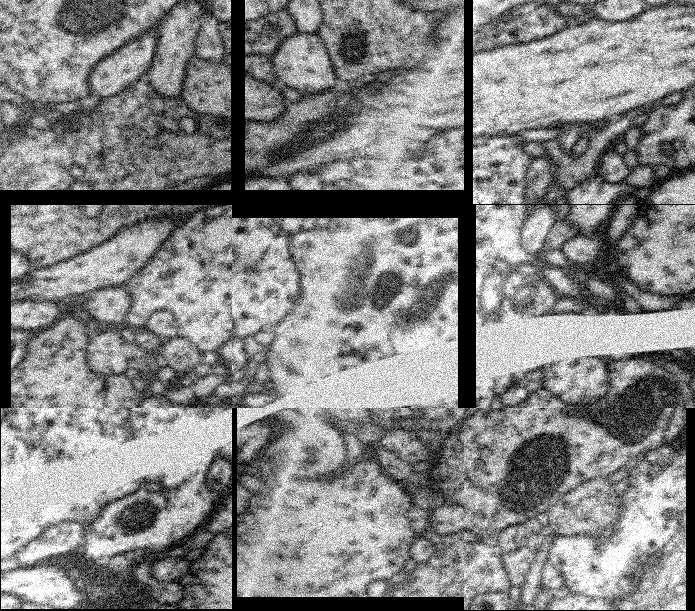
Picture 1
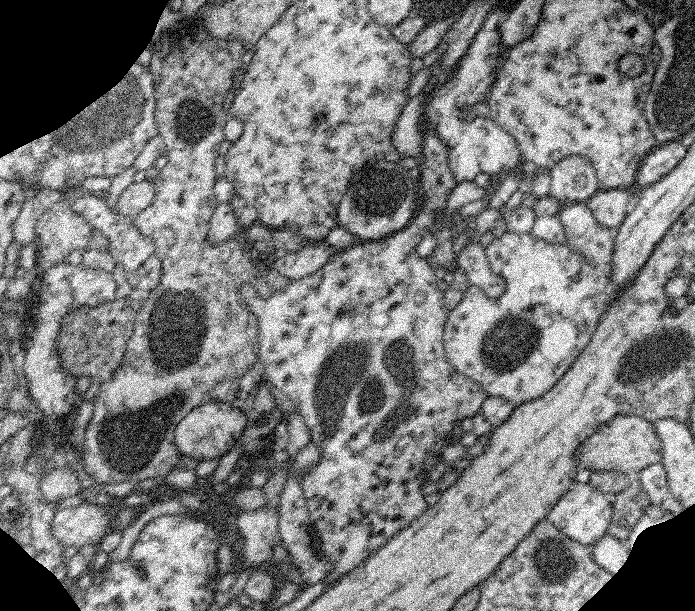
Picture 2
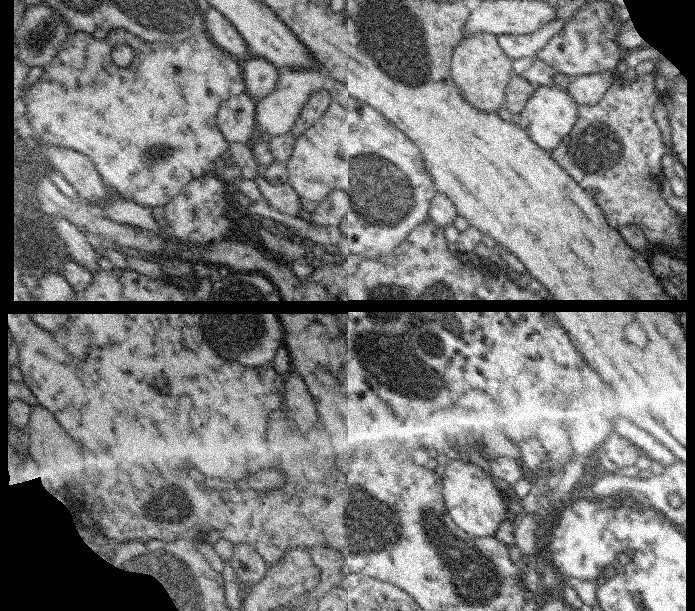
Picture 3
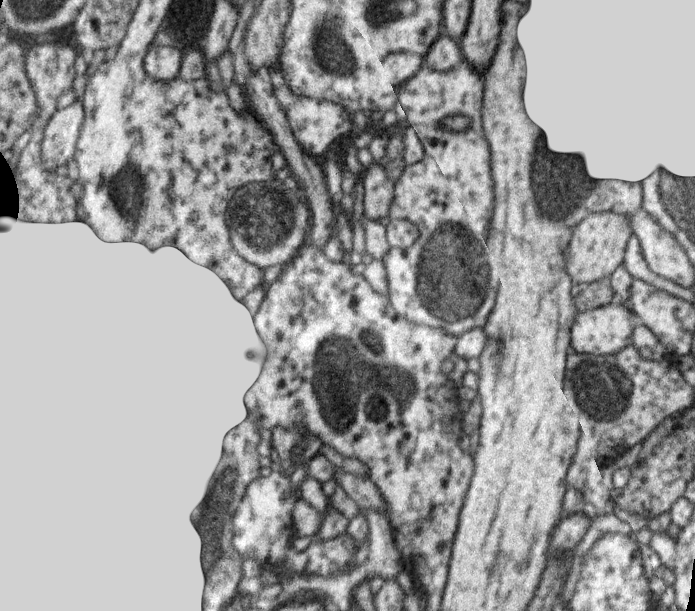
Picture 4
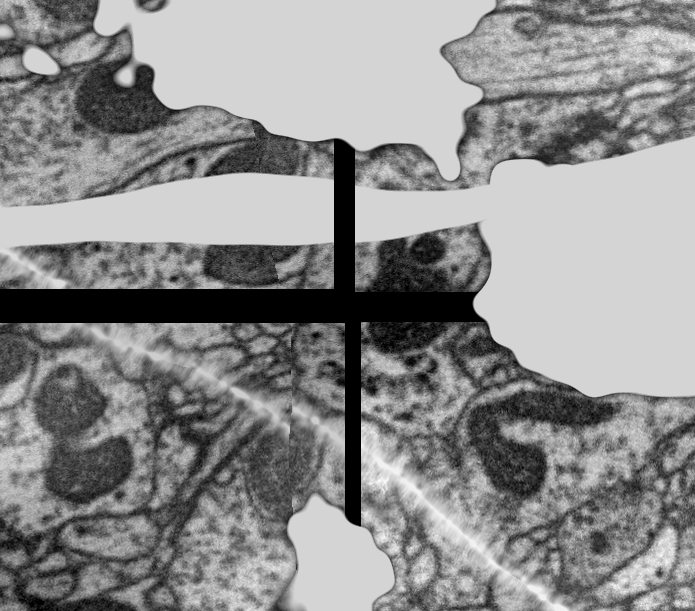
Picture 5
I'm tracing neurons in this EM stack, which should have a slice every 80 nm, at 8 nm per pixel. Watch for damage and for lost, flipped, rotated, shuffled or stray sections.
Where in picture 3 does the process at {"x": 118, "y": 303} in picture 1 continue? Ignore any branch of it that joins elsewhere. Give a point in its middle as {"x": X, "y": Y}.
{"x": 259, "y": 78}

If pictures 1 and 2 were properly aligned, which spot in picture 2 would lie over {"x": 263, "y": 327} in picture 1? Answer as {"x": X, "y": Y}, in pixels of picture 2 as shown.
{"x": 462, "y": 307}

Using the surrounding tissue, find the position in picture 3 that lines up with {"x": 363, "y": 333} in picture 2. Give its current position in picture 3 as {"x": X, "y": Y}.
{"x": 358, "y": 344}

